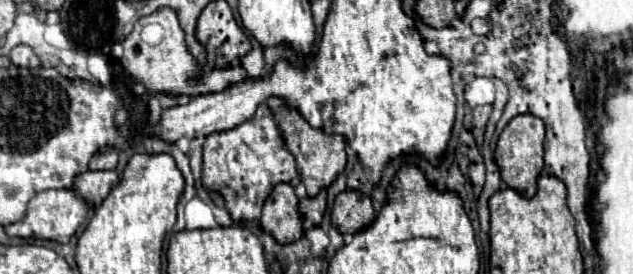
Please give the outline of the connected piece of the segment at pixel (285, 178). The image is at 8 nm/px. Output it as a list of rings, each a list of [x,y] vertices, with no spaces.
[[[260,103],[254,117],[240,123],[238,127],[222,133],[208,135],[204,141],[204,163],[202,163],[202,187],[210,193],[216,191],[224,197],[226,209],[234,221],[258,219],[266,197],[278,183],[292,187],[300,185],[294,155],[288,151],[282,131],[278,129],[272,111],[266,103]]]

